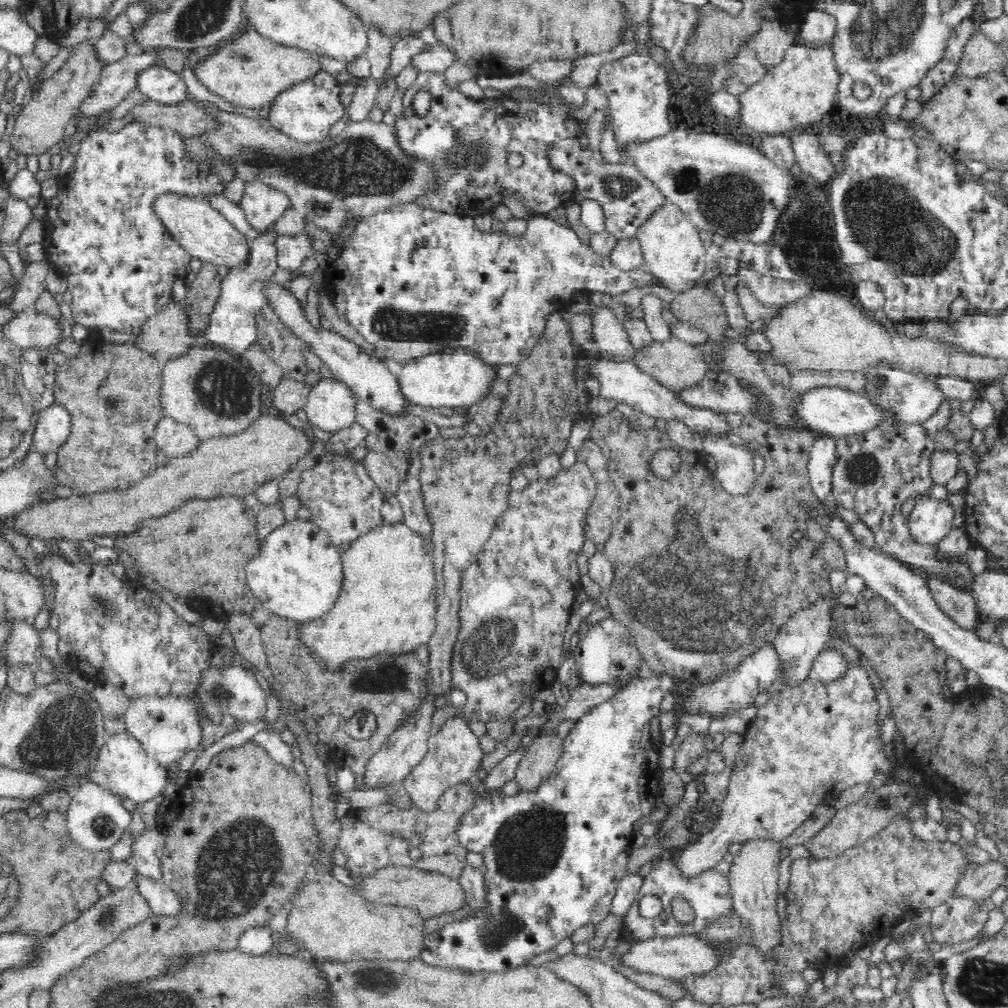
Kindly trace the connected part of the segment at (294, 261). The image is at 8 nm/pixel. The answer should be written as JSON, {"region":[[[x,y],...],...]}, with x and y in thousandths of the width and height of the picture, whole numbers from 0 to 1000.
{"region":[[[302,232],[276,234],[274,245],[276,245],[276,264],[280,267],[294,268],[302,262],[306,254],[313,251],[312,236]]]}

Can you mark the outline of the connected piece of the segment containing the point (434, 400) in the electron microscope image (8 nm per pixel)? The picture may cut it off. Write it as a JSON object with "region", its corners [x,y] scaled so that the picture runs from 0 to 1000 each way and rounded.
{"region":[[[458,344],[435,351],[409,356],[399,363],[395,372],[399,390],[411,401],[419,404],[452,404],[465,405],[480,397],[486,387],[488,379],[494,377],[494,362],[481,359],[470,350]]]}

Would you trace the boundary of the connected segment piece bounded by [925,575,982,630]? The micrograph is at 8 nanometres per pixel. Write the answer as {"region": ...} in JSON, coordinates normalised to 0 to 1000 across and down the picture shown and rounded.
{"region":[[[918,570],[918,574],[930,601],[950,621],[965,625],[970,620],[974,610],[967,593],[956,581],[944,581],[925,570]]]}

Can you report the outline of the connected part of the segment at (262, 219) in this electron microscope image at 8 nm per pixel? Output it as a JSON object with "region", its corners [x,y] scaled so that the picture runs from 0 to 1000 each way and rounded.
{"region":[[[258,180],[242,181],[242,192],[237,203],[255,232],[264,229],[282,208],[288,206],[287,196],[282,191]]]}

